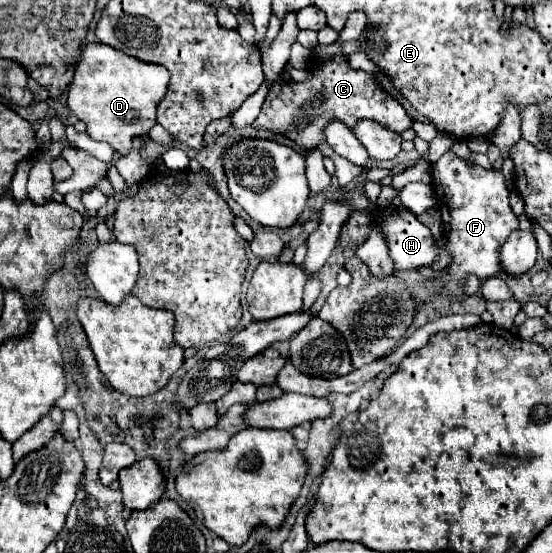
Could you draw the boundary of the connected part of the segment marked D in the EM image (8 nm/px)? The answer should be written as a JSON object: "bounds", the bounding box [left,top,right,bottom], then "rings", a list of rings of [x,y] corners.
{"bounds":[67,43,169,155],"rings":[[[91,43],[85,45],[81,51],[81,61],[75,65],[75,77],[69,85],[69,99],[67,107],[73,115],[87,123],[87,133],[93,141],[109,143],[119,155],[127,155],[131,151],[133,137],[147,137],[149,129],[157,123],[157,107],[165,97],[169,87],[169,71],[161,65],[149,65],[131,55],[125,55],[109,45]]]}

